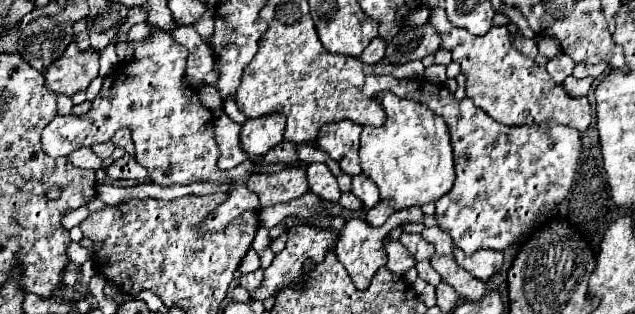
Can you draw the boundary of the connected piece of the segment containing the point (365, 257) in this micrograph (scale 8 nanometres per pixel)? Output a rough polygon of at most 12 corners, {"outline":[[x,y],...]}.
{"outline":[[349,219],[335,253],[359,291],[387,263],[383,239],[397,225],[373,229]]}

